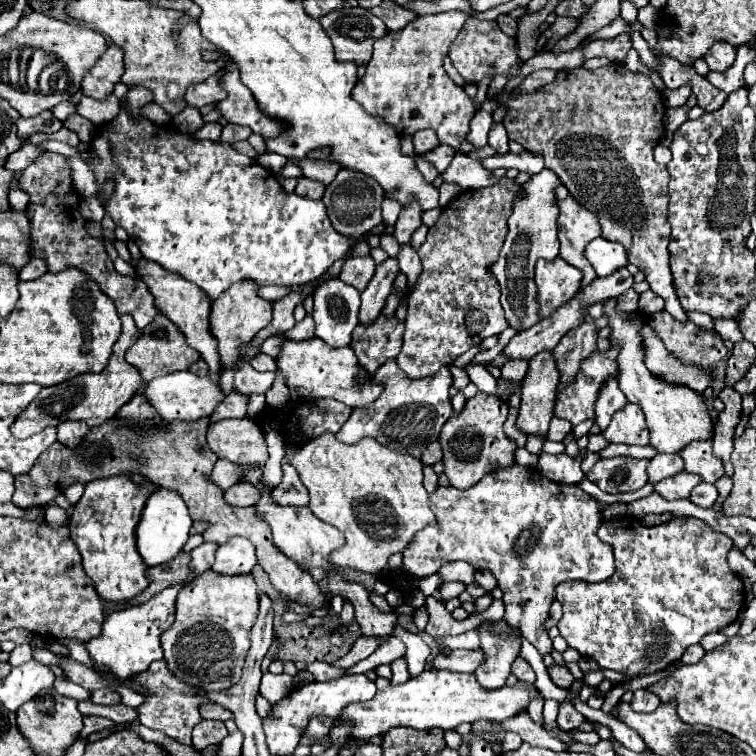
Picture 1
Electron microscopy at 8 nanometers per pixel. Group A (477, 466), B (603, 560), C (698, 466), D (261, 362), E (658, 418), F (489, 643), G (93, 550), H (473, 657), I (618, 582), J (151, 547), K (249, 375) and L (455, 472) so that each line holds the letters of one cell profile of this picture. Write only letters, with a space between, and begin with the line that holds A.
A L
B
C
D
E
F
G
H
I
J
K

